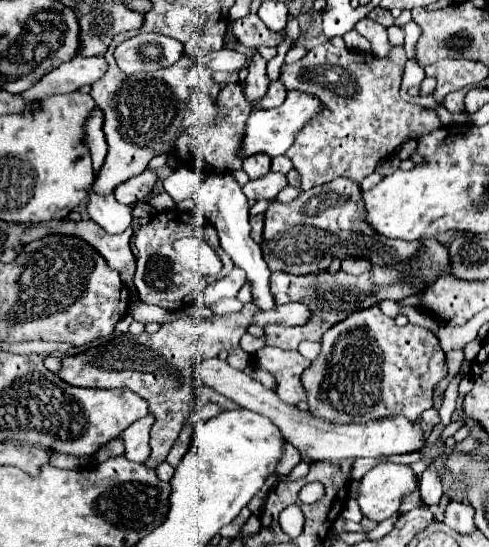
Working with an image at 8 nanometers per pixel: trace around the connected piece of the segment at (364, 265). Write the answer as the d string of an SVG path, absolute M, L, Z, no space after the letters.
M344 260L342 262L342 270L348 272L348 274L362 274L362 272L368 272L372 268L372 264L368 260Z

